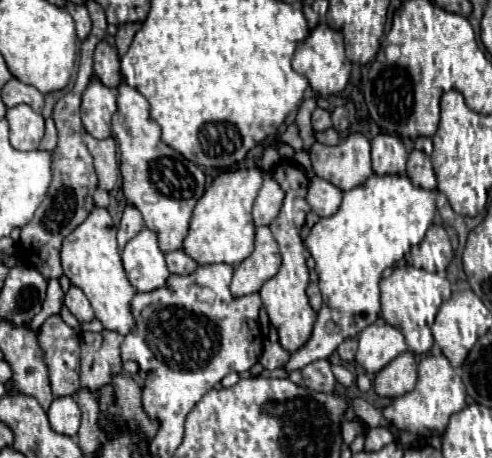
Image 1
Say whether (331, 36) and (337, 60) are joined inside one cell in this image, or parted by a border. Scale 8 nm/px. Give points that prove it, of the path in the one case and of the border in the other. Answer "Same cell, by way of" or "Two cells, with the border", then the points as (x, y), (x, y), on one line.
Same cell, by way of (330, 48)

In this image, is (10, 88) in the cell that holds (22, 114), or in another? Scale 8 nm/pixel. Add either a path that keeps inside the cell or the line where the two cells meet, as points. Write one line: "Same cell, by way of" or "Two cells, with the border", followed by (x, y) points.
Two cells, with the border (7, 108), (27, 104), (35, 113), (42, 113)

